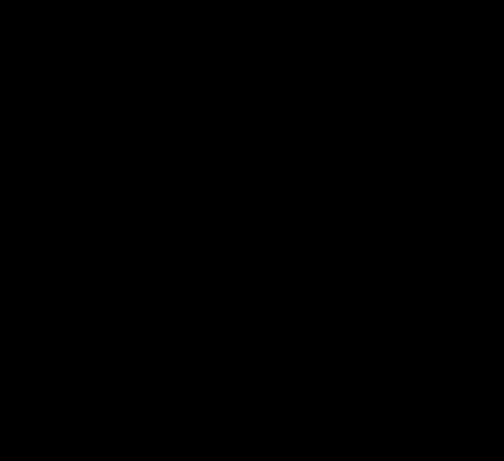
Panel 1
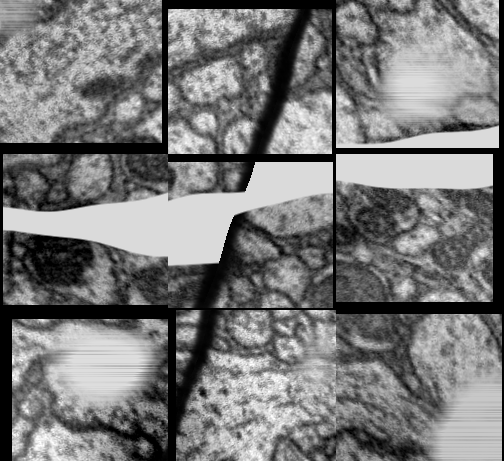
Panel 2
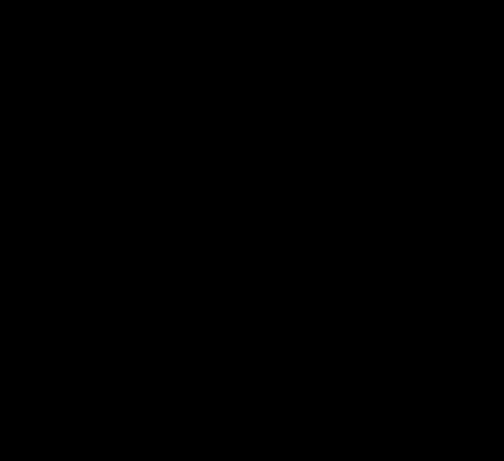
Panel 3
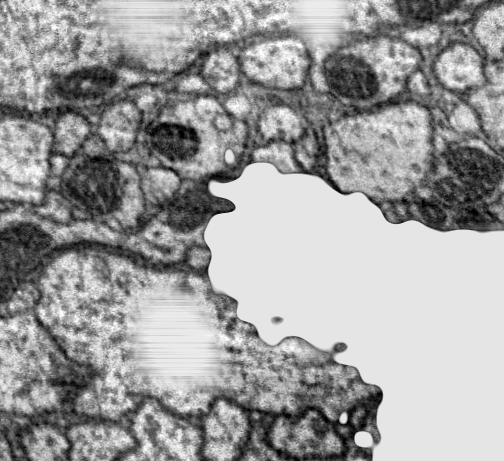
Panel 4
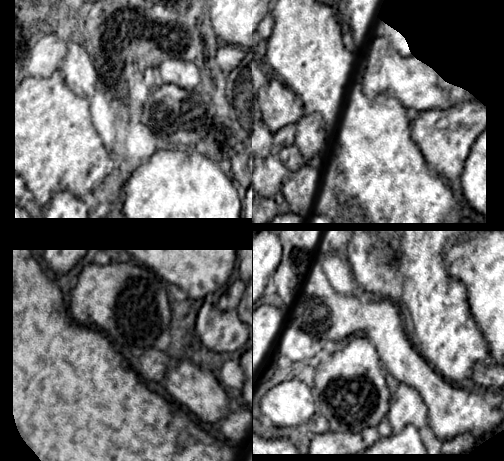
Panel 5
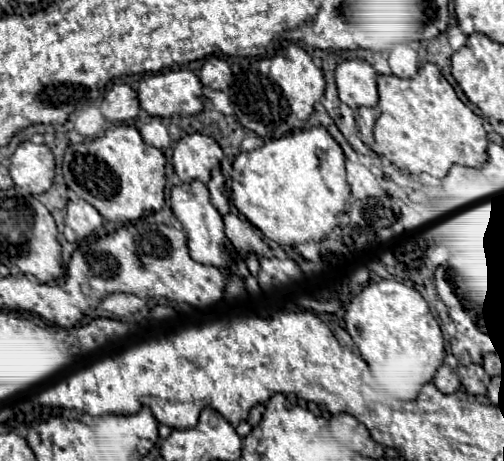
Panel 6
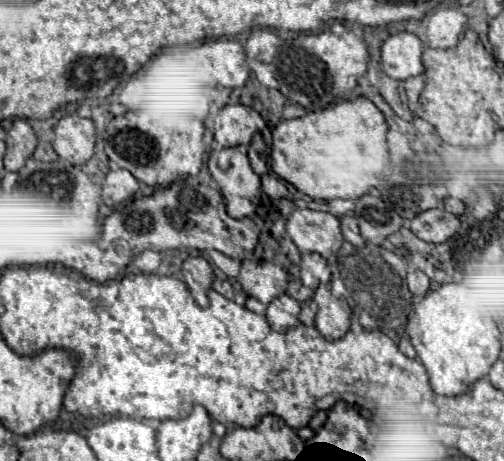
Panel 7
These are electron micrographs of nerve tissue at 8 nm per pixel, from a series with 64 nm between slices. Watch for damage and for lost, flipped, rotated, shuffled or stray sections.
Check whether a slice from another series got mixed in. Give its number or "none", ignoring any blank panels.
none

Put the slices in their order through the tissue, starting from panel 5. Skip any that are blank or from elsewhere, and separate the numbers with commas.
5, 2, 6, 7, 4

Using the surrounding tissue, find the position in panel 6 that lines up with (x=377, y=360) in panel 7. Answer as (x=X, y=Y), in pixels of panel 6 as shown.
(x=314, y=347)

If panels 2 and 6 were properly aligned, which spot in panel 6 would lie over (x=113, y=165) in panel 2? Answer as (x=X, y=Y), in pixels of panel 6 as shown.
(x=55, y=164)

